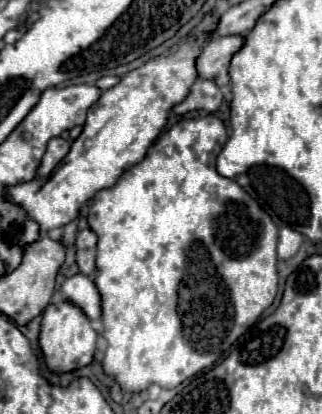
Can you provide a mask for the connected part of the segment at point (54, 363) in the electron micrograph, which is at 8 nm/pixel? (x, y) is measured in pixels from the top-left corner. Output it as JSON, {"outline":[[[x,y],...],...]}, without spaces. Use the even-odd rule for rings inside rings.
{"outline":[[[57,302],[45,308],[41,330],[39,330],[39,348],[43,350],[45,364],[51,372],[63,374],[63,372],[73,372],[89,366],[93,362],[95,344],[97,344],[97,332],[91,328],[89,320],[75,304]]]}

